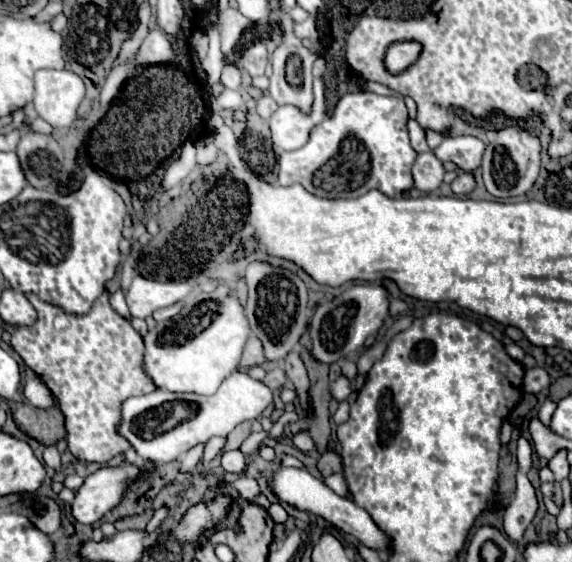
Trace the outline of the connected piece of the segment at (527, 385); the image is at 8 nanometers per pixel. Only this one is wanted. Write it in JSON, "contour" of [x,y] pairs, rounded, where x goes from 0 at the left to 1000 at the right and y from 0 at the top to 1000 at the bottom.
{"contour":[[[930,653],[916,664],[916,674],[913,674],[913,696],[916,699],[944,699],[944,696],[958,692],[958,685],[962,685],[962,671],[951,657]]]}

